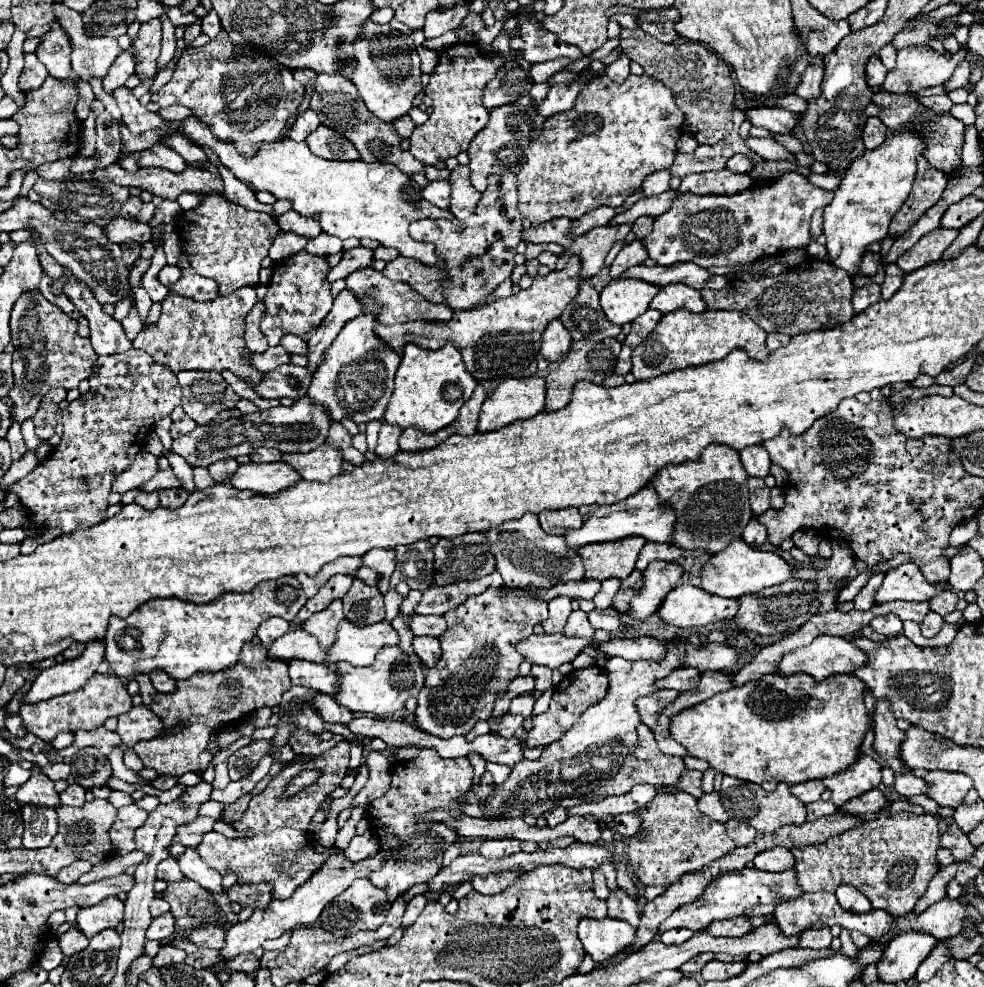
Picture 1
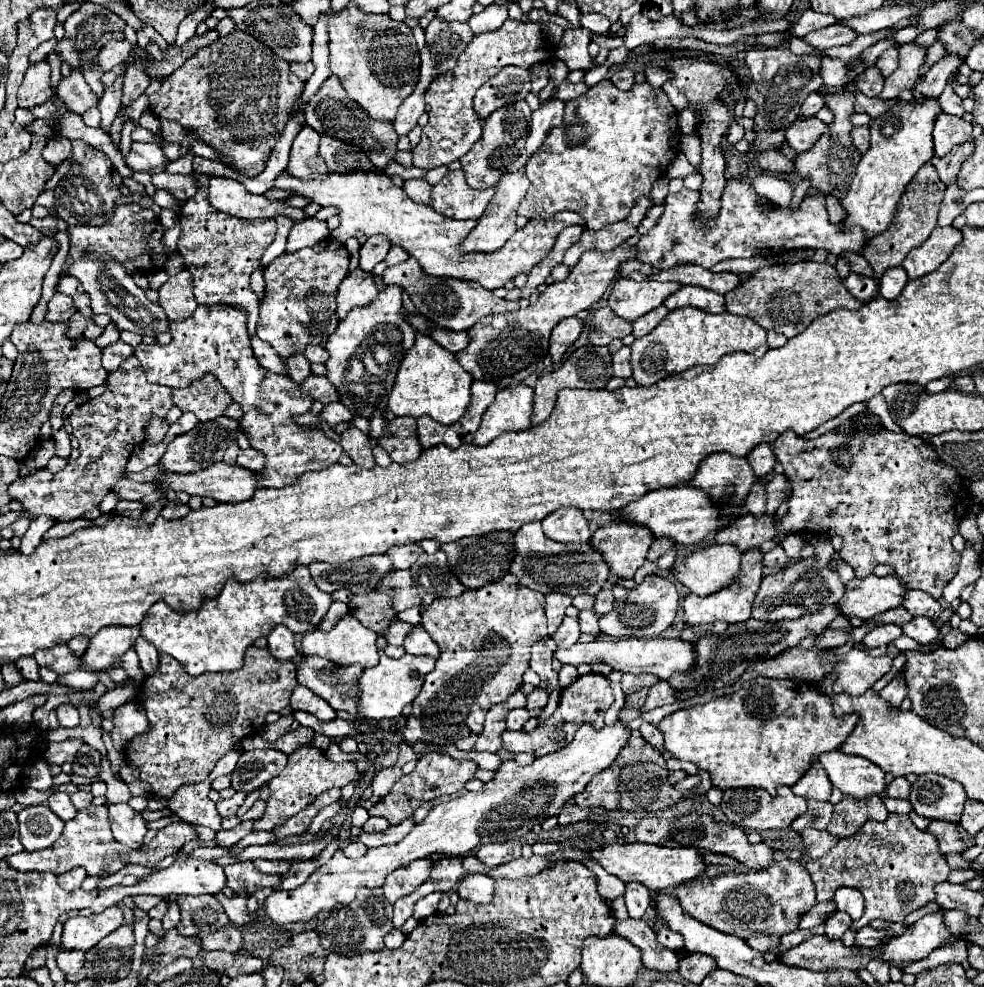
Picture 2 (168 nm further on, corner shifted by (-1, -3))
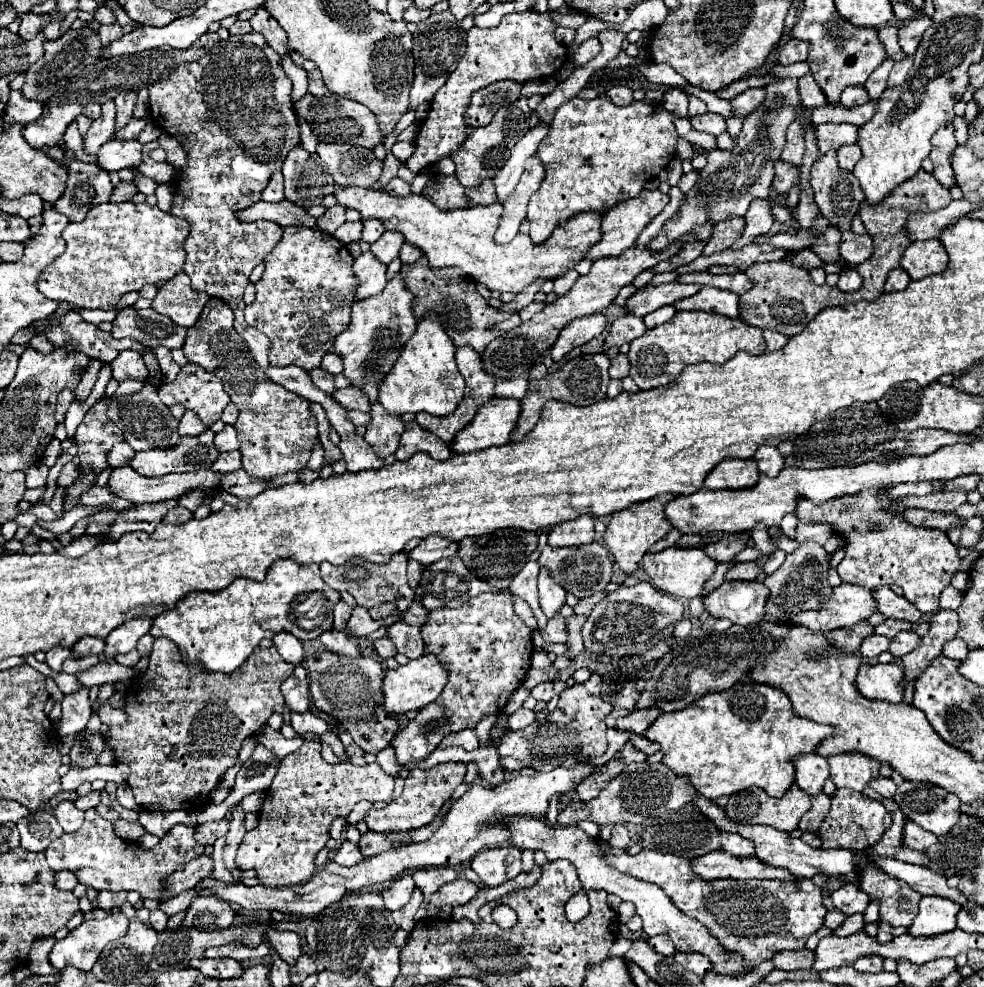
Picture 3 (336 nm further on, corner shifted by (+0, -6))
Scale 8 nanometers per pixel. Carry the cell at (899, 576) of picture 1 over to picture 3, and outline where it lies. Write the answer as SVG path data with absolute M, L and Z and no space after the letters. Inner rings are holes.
M842 582L838 588L834 588L832 598L824 600L818 610L786 616L782 618L782 622L828 632L836 628L850 628L858 622L864 622L874 612L876 612L876 600L872 596L872 590Z

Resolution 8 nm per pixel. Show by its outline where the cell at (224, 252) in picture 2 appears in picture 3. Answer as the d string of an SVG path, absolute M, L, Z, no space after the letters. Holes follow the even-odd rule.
M248 32L248 34L240 34L240 36L230 36L228 40L222 40L220 44L216 44L216 48L212 48L208 52L208 56L202 56L200 60L194 60L194 62L186 62L186 64L180 64L170 78L166 80L160 80L156 84L150 86L150 118L156 126L160 126L164 132L168 132L170 136L174 136L182 148L186 150L188 154L188 166L182 168L180 172L176 172L176 180L174 180L174 202L172 202L172 208L170 208L170 214L178 216L178 218L184 218L188 224L190 224L190 234L188 234L188 240L184 242L184 250L186 250L186 262L184 262L184 272L190 276L192 280L192 288L196 292L204 292L208 294L210 298L218 298L218 300L224 300L234 316L236 316L236 332L246 340L250 352L254 354L254 360L258 362L260 368L268 368L268 338L264 334L260 334L256 328L248 326L244 322L244 300L242 300L242 294L244 294L244 288L248 284L248 276L252 272L252 268L262 262L270 252L272 248L276 246L276 242L282 238L282 228L278 224L270 221L256 221L253 223L242 223L236 220L234 216L234 210L238 208L246 208L250 206L252 202L258 202L260 200L260 192L266 188L268 180L270 180L270 174L278 168L282 168L282 162L286 158L286 154L290 152L292 146L296 146L300 142L300 132L298 132L298 124L296 124L296 114L294 114L294 106L290 102L290 92L292 92L292 80L286 76L286 72L282 70L282 58L266 44L264 36L262 34L256 34L256 32Z

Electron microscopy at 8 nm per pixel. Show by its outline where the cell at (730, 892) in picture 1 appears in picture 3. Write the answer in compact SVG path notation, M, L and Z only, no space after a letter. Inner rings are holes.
M596 840L600 854L604 856L604 862L610 868L616 868L620 872L632 874L644 882L658 884L668 898L674 902L678 910L682 910L686 916L702 922L708 932L712 932L720 944L724 944L726 950L738 952L744 956L748 966L758 966L762 960L772 958L780 950L800 950L804 948L810 934L814 934L824 920L826 908L822 904L822 892L810 878L796 878L796 880L732 880L732 878L720 878L712 882L706 880L694 880L700 878L690 870L690 860L684 860L680 856L662 854L656 850L642 850L634 856L630 856L624 848L614 848L604 840Z

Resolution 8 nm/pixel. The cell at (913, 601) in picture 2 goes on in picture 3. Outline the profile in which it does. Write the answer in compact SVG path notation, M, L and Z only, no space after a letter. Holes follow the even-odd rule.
M888 586L876 588L872 590L874 598L878 600L878 610L888 616L888 618L898 618L898 620L906 620L912 624L918 624L922 614L918 612L918 608L914 608L908 600L904 600L904 596L894 594Z

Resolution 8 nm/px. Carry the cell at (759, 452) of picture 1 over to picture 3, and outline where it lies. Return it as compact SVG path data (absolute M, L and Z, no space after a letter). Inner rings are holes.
M760 446L754 454L754 460L758 464L758 470L768 476L778 476L778 472L784 468L784 458L776 446Z

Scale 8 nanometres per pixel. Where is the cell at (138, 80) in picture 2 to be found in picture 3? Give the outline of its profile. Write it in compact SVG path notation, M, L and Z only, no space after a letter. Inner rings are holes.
M120 92L120 96L116 96L114 102L116 102L116 128L122 128L132 118L136 92Z

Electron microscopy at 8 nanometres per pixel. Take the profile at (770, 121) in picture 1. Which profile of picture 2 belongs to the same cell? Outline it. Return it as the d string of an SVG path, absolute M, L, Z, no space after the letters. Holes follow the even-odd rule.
M815 117L807 119L807 121L801 121L797 119L791 127L789 127L789 133L787 133L787 143L791 145L791 149L795 149L797 153L803 153L807 149L811 149L817 139L827 131L827 125Z

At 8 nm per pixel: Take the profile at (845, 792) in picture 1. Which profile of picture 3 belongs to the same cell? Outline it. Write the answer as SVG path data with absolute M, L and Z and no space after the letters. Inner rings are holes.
M856 752L828 756L828 764L830 778L834 780L836 788L850 788L856 792L868 788L870 780L880 774L880 762Z

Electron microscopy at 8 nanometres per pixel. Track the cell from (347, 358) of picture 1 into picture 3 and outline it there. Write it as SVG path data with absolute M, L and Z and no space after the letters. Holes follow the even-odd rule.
M394 276L386 288L378 296L356 300L352 304L352 322L350 326L336 336L334 352L342 358L344 370L342 374L352 382L352 386L360 386L370 402L378 400L378 386L382 378L392 370L392 364L398 360L406 340L416 330L416 318L412 312L414 294L404 288L404 280Z

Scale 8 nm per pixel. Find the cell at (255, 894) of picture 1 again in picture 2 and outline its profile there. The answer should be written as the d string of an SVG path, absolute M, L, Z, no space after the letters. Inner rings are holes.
M235 861L231 865L225 865L223 869L233 891L245 891L251 895L259 887L277 887L279 883L277 875L259 873L251 861Z

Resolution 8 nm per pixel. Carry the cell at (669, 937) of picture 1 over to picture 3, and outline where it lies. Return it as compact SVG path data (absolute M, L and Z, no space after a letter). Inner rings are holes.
M654 936L654 938L648 938L648 944L650 944L656 952L660 952L660 954L664 954L664 956L672 956L672 954L676 952L676 948L674 948L672 940L668 940L668 936Z

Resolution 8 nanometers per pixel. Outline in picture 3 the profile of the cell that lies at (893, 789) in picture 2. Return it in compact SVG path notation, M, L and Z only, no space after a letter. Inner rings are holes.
M876 778L872 784L870 784L878 794L882 794L884 798L894 798L896 794L896 784L890 780L890 778Z

